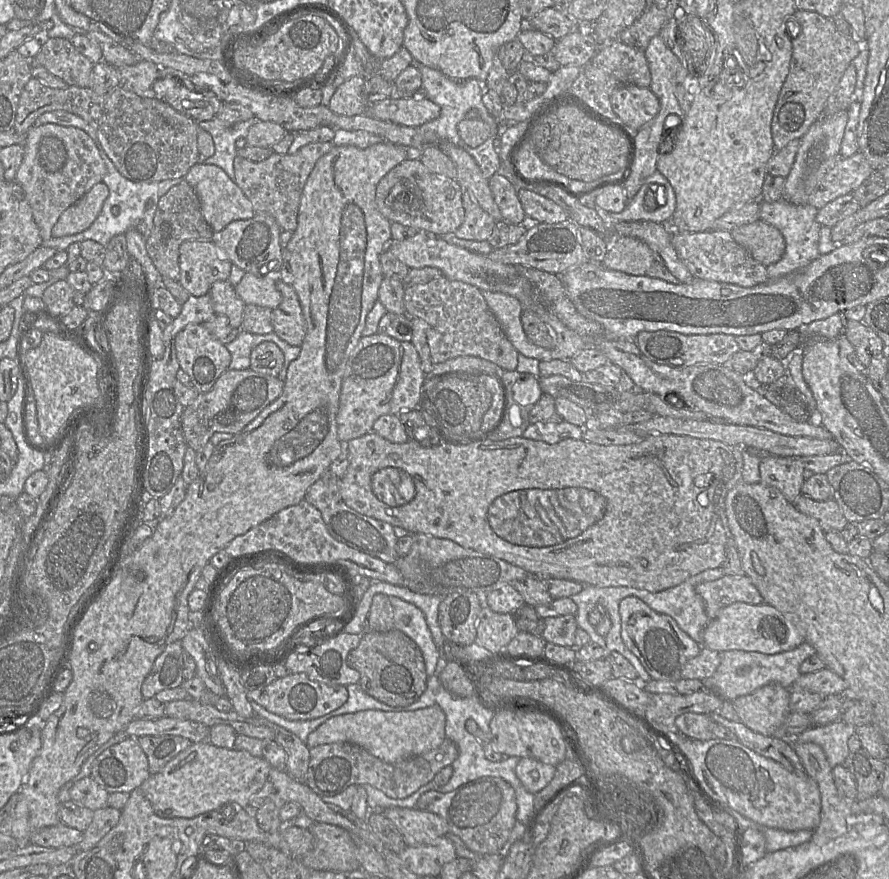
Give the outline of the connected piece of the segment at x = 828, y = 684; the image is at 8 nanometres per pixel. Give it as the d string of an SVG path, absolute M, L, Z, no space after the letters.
M824 667L819 671L800 675L788 690L805 690L820 694L825 698L832 694L842 693L846 689L845 680L828 667Z

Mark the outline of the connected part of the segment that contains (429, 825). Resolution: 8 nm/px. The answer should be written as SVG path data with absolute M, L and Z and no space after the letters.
M390 807L383 815L397 827L407 846L428 845L449 832L447 823L440 816L417 807Z

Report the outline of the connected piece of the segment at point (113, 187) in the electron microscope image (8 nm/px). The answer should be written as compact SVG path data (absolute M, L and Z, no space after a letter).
M99 142L94 143L107 168L102 181L108 187L109 195L103 203L101 212L88 229L64 237L51 237L48 240L43 240L42 246L51 247L60 251L67 250L69 245L74 242L81 243L84 240L94 240L106 246L115 235L125 234L131 228L136 228L146 241L153 228L153 219L159 199L167 193L171 187L184 180L184 178L175 178L154 182L131 181L119 173Z

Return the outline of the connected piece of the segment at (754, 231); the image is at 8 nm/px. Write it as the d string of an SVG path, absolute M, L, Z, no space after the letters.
M761 219L739 226L730 233L739 245L765 267L778 262L785 252L785 240L781 232Z

